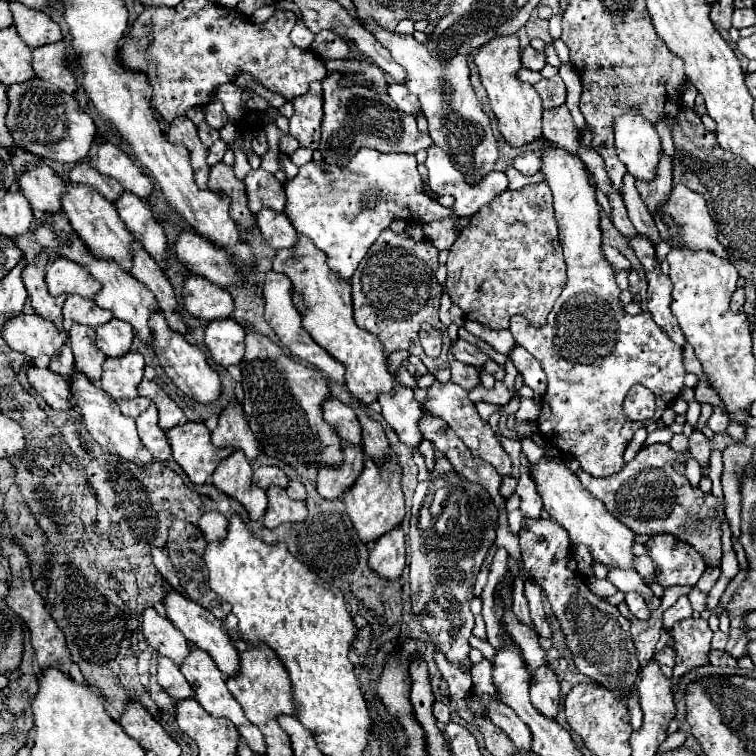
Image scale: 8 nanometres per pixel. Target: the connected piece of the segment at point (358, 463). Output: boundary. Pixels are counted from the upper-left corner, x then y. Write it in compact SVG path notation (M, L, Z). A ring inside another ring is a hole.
M345 446L343 448L345 462L339 468L321 468L317 474L317 492L321 498L333 500L343 498L345 490L349 490L359 474L363 472L363 448L361 446Z

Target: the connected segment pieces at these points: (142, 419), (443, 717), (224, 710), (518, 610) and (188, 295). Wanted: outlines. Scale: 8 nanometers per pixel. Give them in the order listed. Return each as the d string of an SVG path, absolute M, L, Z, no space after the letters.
M151 404L149 410L145 410L141 416L135 418L135 422L137 422L139 438L143 446L153 454L153 458L161 462L171 460L171 448L169 448L167 436L157 424L157 408Z
M435 700L433 710L435 710L435 718L437 718L437 722L439 722L439 724L447 724L447 722L451 720L449 704L445 704L445 702L441 702L441 700Z
M193 650L193 652L187 656L187 660L183 662L181 672L183 672L183 676L187 678L187 682L191 684L191 688L195 690L195 700L197 700L209 714L213 714L215 718L229 718L229 720L237 726L239 734L245 738L245 742L249 744L249 748L251 748L253 752L257 752L257 754L265 754L267 746L265 746L263 734L257 730L257 726L253 726L253 724L245 718L243 708L237 704L237 700L235 700L235 698L231 696L231 692L227 690L225 676L221 674L221 670L215 666L215 662L211 660L211 656L209 656L207 652L203 652L203 650Z
M515 576L515 582L513 582L513 612L519 616L519 620L527 626L533 626L531 624L531 618L529 618L529 606L527 606L527 598L523 594L523 588L525 588L525 576Z
M191 274L185 280L183 304L191 316L203 318L207 322L229 318L233 312L233 298L229 290L219 288L197 274Z

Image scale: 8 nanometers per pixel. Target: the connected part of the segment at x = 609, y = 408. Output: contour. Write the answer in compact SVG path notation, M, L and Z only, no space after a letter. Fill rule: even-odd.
M551 146L553 150L545 152L543 168L545 180L553 192L553 206L555 206L555 220L559 226L559 244L563 246L565 266L567 266L567 284L557 298L553 310L549 312L547 324L543 328L533 326L525 316L515 316L511 320L511 334L519 346L531 352L543 366L547 374L547 394L541 398L541 414L537 420L539 432L551 446L559 448L561 452L573 454L581 468L589 472L593 478L615 474L615 470L623 468L623 452L627 442L633 438L635 430L641 426L649 426L657 422L661 412L667 408L669 400L677 398L683 388L683 356L681 348L675 346L667 334L653 322L649 312L641 312L637 316L629 316L623 310L619 300L619 288L615 282L615 272L609 262L601 256L601 228L599 228L599 206L595 200L595 190L589 184L585 164L571 156L567 150L559 146ZM635 384L647 386L657 398L657 412L651 420L635 424L625 418L623 414L623 400L630 388Z

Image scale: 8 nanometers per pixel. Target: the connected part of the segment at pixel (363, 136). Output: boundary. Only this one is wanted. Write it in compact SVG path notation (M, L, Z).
M331 74L323 80L323 134L319 152L331 166L345 168L361 146L375 148L379 152L407 152L415 154L421 148L429 148L433 140L417 130L413 116L407 116L397 108L389 94L379 94L369 88L343 88L337 84L339 74Z

